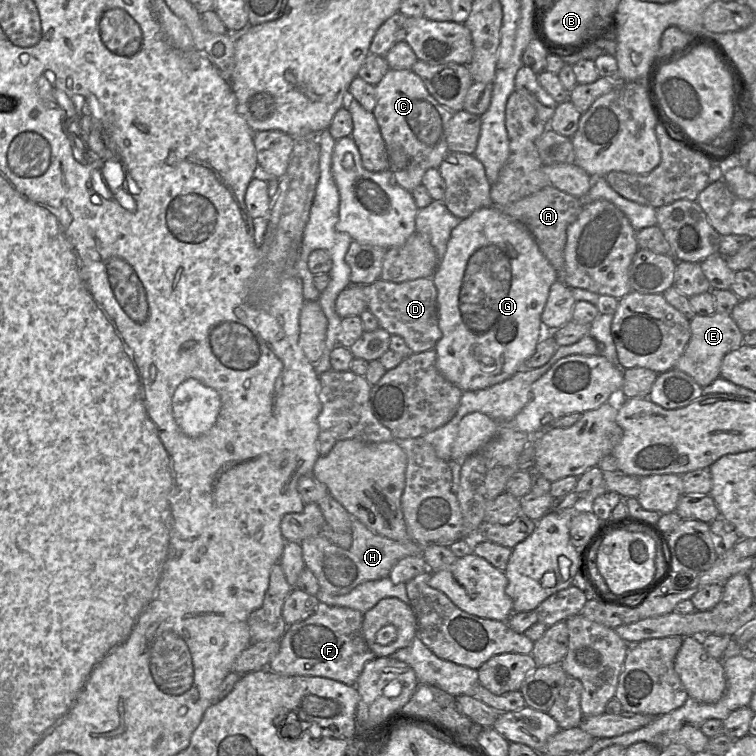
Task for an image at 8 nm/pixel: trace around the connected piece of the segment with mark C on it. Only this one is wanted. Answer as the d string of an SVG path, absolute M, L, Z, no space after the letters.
M390 68L375 89L377 101L373 114L385 142L389 170L395 182L411 192L421 185L425 172L438 168L449 152L447 135L453 112L430 95L412 70Z

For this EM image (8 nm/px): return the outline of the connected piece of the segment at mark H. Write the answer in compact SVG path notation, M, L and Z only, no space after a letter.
M354 518L351 525L351 535L352 544L349 549L343 549L334 545L321 534L307 538L300 543L305 566L315 575L316 579L318 580L320 589L329 594L344 595L349 593L356 586L363 582L387 578L389 577L392 568L402 558L408 556L422 556L422 545L414 541L400 543L387 537L381 536L372 532L363 523Z

